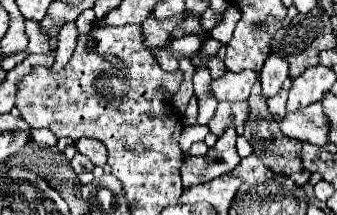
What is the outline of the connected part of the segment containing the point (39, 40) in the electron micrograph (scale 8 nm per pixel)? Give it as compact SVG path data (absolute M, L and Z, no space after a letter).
M27 20L25 22L27 26L27 36L29 36L29 48L27 52L33 52L33 54L49 54L49 42L47 42L47 36L43 34L41 26L37 22L31 22Z

